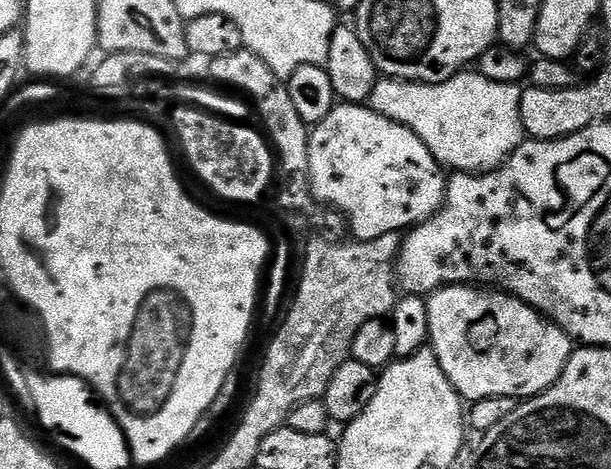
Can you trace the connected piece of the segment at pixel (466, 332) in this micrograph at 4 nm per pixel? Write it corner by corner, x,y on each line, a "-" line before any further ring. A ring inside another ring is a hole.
448,285
445,289
440,289
437,293
431,294
427,298
428,318
430,319
430,348
435,353
446,379
450,379
452,386
456,388
457,393
465,402
471,403
481,401
487,397
515,397
517,399
527,399
536,397
539,393
544,393
550,388
562,375
566,363
572,358
574,352
574,342
568,334
544,317
536,309
532,309
524,301
519,301
517,297
503,291
489,291
484,287
473,287
471,285

